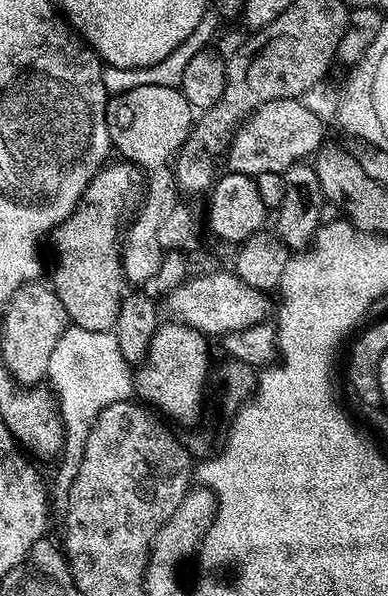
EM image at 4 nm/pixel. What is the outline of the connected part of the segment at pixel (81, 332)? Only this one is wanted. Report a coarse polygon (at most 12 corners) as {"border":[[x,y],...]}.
{"border":[[65,328],[49,359],[64,446],[50,503],[64,514],[95,418],[132,399],[113,331]]}

